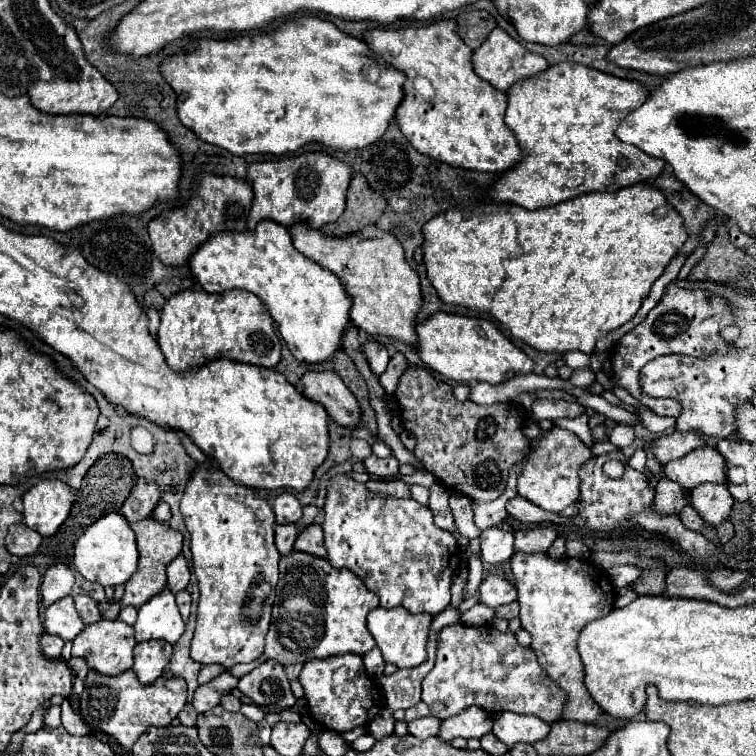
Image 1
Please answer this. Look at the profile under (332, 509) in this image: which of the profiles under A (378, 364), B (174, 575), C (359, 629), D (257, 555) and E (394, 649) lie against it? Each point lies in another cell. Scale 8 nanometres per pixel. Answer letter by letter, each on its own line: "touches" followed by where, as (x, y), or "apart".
A: apart
B: apart
C: touches (356, 576)
D: apart
E: touches (406, 610)

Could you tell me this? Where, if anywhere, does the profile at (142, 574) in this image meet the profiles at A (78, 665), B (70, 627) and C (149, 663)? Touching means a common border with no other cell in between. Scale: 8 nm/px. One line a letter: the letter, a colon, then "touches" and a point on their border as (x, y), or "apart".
A: apart
B: apart
C: apart

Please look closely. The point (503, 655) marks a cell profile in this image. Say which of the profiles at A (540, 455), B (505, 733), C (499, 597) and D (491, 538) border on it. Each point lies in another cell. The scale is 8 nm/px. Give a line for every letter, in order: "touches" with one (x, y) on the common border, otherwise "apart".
A: apart
B: touches (524, 713)
C: apart
D: apart

